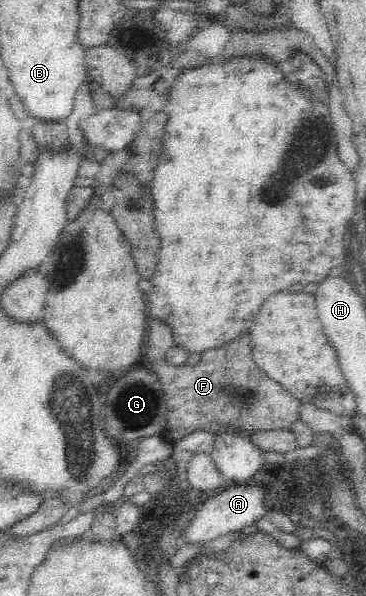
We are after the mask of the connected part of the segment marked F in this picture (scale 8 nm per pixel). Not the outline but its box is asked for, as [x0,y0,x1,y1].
[140,319,301,444]

